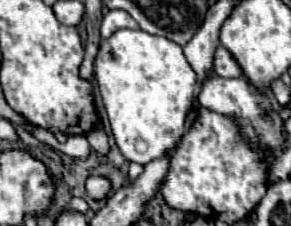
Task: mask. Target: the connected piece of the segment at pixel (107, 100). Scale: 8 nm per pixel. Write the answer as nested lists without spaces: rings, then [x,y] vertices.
[[[119,29],[113,33],[113,37],[101,41],[99,53],[95,57],[95,81],[111,123],[115,143],[127,161],[147,165],[169,155],[179,145],[187,131],[187,117],[193,109],[193,97],[197,91],[197,75],[185,59],[181,45],[141,29]]]

